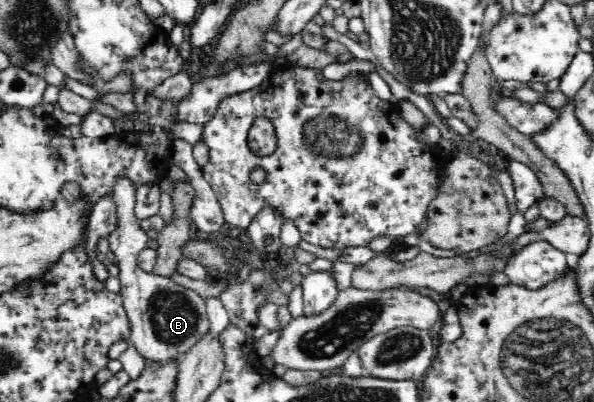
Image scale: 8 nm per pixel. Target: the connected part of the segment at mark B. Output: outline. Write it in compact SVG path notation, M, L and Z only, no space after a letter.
M126 171L115 175L111 196L116 204L117 226L108 237L110 251L115 254L118 278L121 281L123 304L131 320L132 344L144 358L178 359L205 331L209 330L209 320L205 311L206 299L200 297L195 291L177 285L169 277L149 274L137 263L139 253L147 248L149 235L141 227L136 216L136 189L138 185L130 178Z

